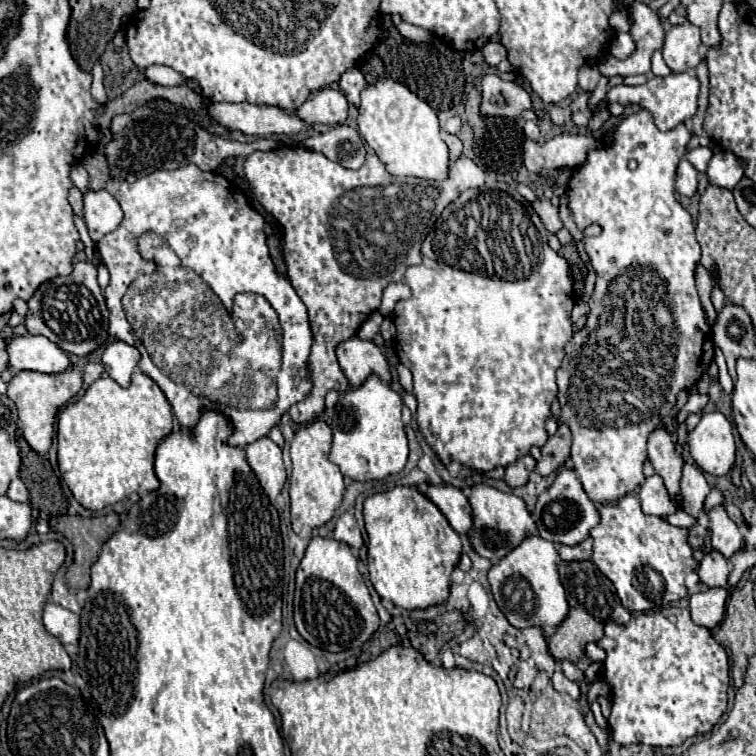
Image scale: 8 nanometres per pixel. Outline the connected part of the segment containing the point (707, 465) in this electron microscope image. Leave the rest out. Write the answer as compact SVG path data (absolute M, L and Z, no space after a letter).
M721 412L703 414L695 430L687 434L687 444L703 472L723 476L735 464L733 426Z

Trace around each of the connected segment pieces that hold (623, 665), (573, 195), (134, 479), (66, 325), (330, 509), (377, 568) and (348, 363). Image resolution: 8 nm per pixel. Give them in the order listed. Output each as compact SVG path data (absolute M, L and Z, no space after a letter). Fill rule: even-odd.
M669 606L653 614L639 614L639 620L633 618L627 626L609 622L605 624L603 640L597 644L607 652L605 680L613 686L613 710L609 716L609 726L615 744L627 746L633 742L643 742L655 748L679 746L691 736L709 732L727 710L729 658L725 648L709 630L693 624L687 608Z
M641 108L623 118L607 142L591 150L579 168L573 168L567 182L567 204L577 228L585 230L593 222L603 228L601 236L585 236L583 240L597 274L595 292L589 300L587 330L577 336L577 348L565 348L565 360L557 372L561 420L573 434L571 460L587 496L597 504L615 502L645 482L643 464L649 434L673 410L677 394L695 386L713 362L713 332L695 288L695 266L701 258L701 248L695 240L691 214L679 204L673 188L675 170L687 152L689 140L691 134L685 124L661 132L653 124L653 116ZM631 158L639 162L637 170L627 168Z
M135 370L129 388L121 388L113 378L103 374L95 380L87 392L67 408L59 412L57 418L57 442L59 442L59 470L73 492L75 500L87 510L103 510L105 506L117 504L129 494L147 494L157 490L159 478L155 476L155 448L173 432L173 410L167 402L163 390L141 370Z
M75 262L73 274L57 276L53 280L45 282L27 304L29 304L29 312L25 318L25 326L27 326L29 334L45 336L69 354L89 356L93 350L97 350L99 346L103 346L109 340L109 310L105 304L105 296L97 284L97 266L93 262Z
M315 420L307 426L301 426L295 432L295 438L291 440L291 478L289 478L289 496L291 496L291 526L299 534L303 526L319 528L327 524L333 516L335 510L343 502L343 492L345 492L345 482L341 476L341 470L329 460L329 450L331 450L331 428Z
M397 486L369 496L363 516L369 536L369 578L377 594L407 610L443 604L449 596L451 572L461 558L461 538L443 512L417 488Z
M353 336L341 342L337 346L337 358L351 388L359 388L371 374L377 374L385 384L391 382L387 358L381 354L379 346L369 340Z

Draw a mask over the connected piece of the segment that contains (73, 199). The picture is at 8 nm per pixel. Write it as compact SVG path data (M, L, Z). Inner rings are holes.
M71 188L71 192L69 192L69 202L71 202L71 206L73 206L73 212L75 212L79 218L83 218L83 194L81 194L77 188Z

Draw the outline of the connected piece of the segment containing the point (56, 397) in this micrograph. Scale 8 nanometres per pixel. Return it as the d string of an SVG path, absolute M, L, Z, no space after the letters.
M73 366L69 372L49 376L41 372L17 372L11 382L7 384L7 396L15 402L19 412L19 424L23 438L37 454L47 454L53 442L53 430L55 430L55 416L57 412L81 390L81 372L77 366Z

